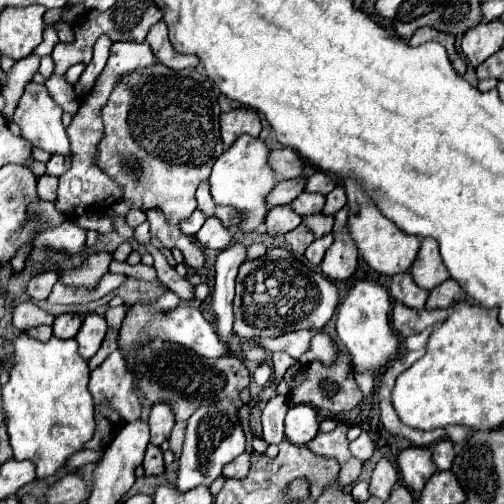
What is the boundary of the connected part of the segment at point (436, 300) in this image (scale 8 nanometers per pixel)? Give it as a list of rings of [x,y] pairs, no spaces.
[[[448,278],[448,280],[444,280],[440,286],[436,286],[436,288],[430,290],[426,308],[428,308],[428,310],[432,310],[432,308],[450,308],[452,302],[460,302],[460,300],[472,302],[472,300],[468,298],[468,294],[458,286],[458,282],[452,280],[452,278]]]

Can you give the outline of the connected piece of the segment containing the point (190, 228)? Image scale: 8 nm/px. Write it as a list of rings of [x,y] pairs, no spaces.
[[[196,210],[196,212],[192,212],[192,216],[188,216],[188,218],[180,224],[180,230],[182,230],[186,236],[196,236],[196,232],[202,228],[204,222],[206,222],[206,216],[204,216],[200,210]]]

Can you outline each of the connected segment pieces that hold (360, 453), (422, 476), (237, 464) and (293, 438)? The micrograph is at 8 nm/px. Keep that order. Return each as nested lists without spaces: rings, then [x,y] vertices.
[[[362,432],[354,442],[350,442],[350,452],[358,458],[358,460],[368,460],[374,452],[374,444],[370,440],[370,436],[366,432]]]
[[[406,448],[398,454],[398,470],[408,488],[420,492],[426,480],[436,472],[436,466],[426,448]]]
[[[244,452],[244,454],[240,454],[238,458],[234,458],[232,462],[226,464],[222,474],[226,478],[242,478],[244,474],[248,474],[248,470],[250,470],[250,454]]]
[[[290,406],[284,418],[284,436],[292,444],[308,444],[318,432],[318,418],[312,406]]]

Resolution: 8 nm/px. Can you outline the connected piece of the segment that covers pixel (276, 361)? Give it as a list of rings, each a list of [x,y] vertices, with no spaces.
[[[276,352],[272,356],[272,367],[276,381],[281,381],[288,368],[298,363],[298,360],[293,359],[285,352]]]

